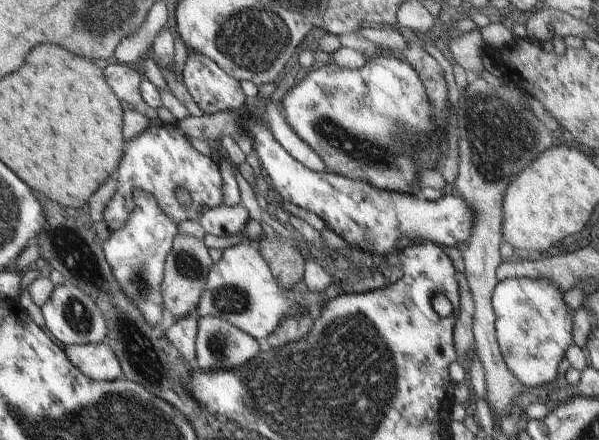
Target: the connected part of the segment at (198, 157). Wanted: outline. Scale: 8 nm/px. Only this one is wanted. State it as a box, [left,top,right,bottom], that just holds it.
[102,123,224,232]

